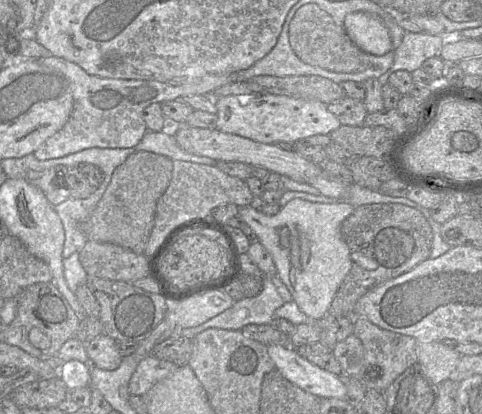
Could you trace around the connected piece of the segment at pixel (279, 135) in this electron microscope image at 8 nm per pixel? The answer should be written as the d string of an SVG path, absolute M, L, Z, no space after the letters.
M252 93L215 98L215 104L218 117L216 129L265 144L295 146L314 135L329 135L342 125L328 110L327 104L314 99Z

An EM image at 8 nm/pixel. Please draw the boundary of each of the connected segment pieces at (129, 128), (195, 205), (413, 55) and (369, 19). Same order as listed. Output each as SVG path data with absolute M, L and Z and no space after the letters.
M56 56L37 60L61 73L67 79L73 96L73 110L65 125L33 152L38 160L61 158L89 148L135 147L148 131L142 117L147 106L183 100L192 95L213 95L217 88L234 82L231 74L205 75L181 85L168 85L156 80L101 78L89 75L76 63Z
M173 160L172 178L156 203L153 227L143 254L147 256L156 250L178 225L194 218L213 218L212 211L226 204L250 206L253 199L254 195L245 180L230 176L217 166Z
M406 32L396 50L393 65L382 74L378 80L381 85L388 83L390 75L404 70L409 73L421 68L428 58L440 56L440 51L446 42L445 37L422 32Z
M364 12L346 15L344 29L349 38L363 51L382 56L391 49L391 36L388 29L375 17Z

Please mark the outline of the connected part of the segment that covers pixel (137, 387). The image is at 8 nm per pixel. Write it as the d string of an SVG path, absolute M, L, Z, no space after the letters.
M149 355L143 359L133 373L128 391L130 395L144 396L156 383L173 373L176 368L172 362Z

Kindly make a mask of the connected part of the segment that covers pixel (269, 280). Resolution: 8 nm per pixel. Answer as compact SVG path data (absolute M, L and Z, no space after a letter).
M277 274L264 277L259 295L235 301L230 308L199 326L182 328L177 325L170 338L193 339L210 328L242 330L249 324L274 324L276 309L291 301L290 291Z

